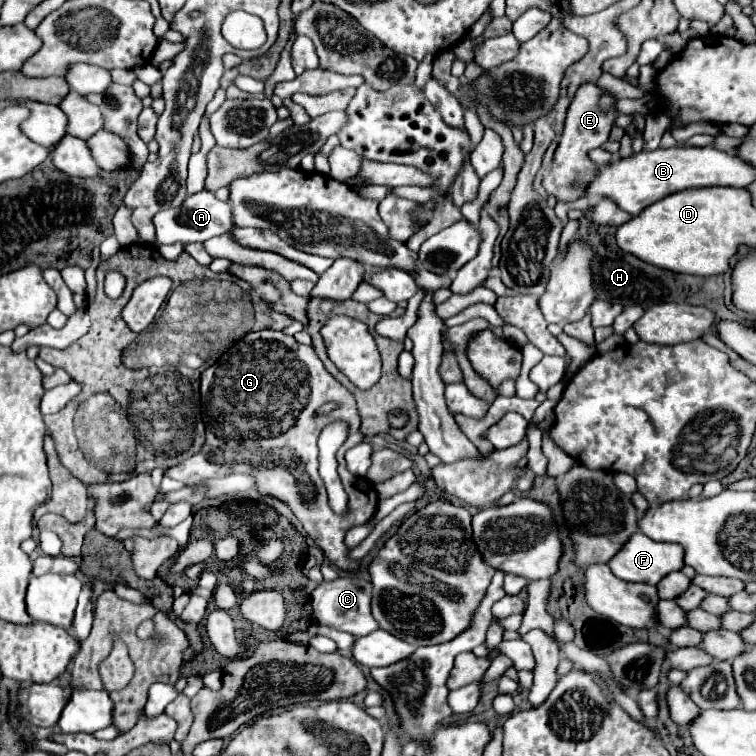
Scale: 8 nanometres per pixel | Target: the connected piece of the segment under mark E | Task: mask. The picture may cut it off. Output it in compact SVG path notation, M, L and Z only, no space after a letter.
M583 84L577 90L577 96L573 98L573 104L569 106L567 112L567 120L565 120L565 130L559 138L557 150L555 150L555 158L553 164L549 168L549 172L543 178L543 188L555 196L561 202L573 202L585 196L585 188L591 184L591 180L597 176L599 164L595 164L589 158L589 150L603 146L609 138L611 126L615 122L617 112L613 110L615 98L611 98L609 94L601 92L595 84Z

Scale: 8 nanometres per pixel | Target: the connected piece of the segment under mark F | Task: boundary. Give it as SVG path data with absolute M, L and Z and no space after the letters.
M635 532L625 548L621 548L621 554L609 562L609 568L625 582L657 584L667 574L685 566L683 556L683 546L655 542L641 532Z

